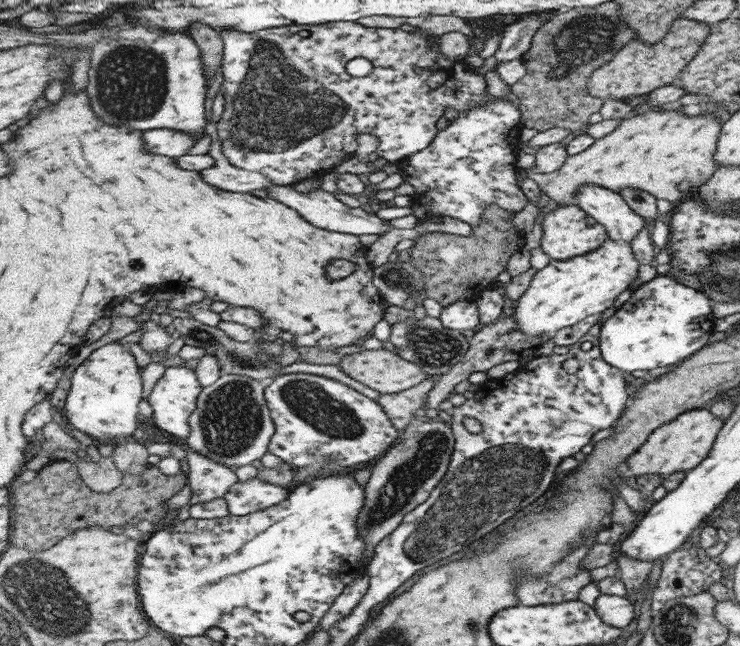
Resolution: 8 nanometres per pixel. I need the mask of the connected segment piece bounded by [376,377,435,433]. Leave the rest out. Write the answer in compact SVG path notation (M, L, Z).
M428 378L409 390L397 392L397 394L383 394L376 401L385 408L392 423L402 433L413 424L413 416L421 413L427 403L427 393L435 387L435 378Z

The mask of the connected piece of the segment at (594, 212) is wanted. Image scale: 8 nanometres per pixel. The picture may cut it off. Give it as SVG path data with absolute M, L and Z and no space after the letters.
M586 185L582 187L578 199L578 205L593 216L593 219L603 224L608 236L617 242L629 244L643 226L642 217L637 216L621 194L613 190Z

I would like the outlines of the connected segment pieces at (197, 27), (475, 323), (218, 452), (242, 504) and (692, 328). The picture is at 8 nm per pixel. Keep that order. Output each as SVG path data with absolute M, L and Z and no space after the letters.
M203 22L191 24L189 30L191 38L195 40L202 50L205 76L207 78L215 76L217 71L223 69L224 40L222 34L217 32L215 28L203 24Z
M457 301L444 307L440 313L441 322L451 330L476 330L481 325L481 314L477 301Z
M223 374L222 377L201 392L197 402L197 410L193 412L191 423L192 436L187 440L188 448L199 452L209 460L215 460L225 466L247 466L257 464L259 458L263 458L270 452L271 440L276 434L276 424L272 419L272 412L266 399L266 387L249 375Z
M255 477L244 482L235 482L224 498L233 515L247 516L277 506L289 496L289 488Z
M655 274L655 276L639 285L631 293L631 297L609 317L601 327L601 350L605 360L622 372L633 372L633 370L651 370L675 364L695 350L703 346L703 342L709 340L711 334L711 320L713 313L708 307L706 297L693 288L687 288L677 282L672 276Z

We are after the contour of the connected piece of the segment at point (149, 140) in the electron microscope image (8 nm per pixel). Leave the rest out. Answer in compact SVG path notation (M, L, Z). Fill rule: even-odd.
M157 128L145 131L145 151L163 157L183 157L195 146L197 138L191 134L173 130L173 128Z

